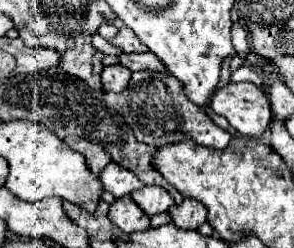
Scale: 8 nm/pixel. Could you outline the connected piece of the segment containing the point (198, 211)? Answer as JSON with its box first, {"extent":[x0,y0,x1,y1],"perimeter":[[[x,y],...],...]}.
{"extent":[169,198,207,230],"perimeter":[[[185,198],[179,206],[169,208],[169,214],[173,222],[185,230],[197,230],[207,220],[207,208],[193,198]]]}

